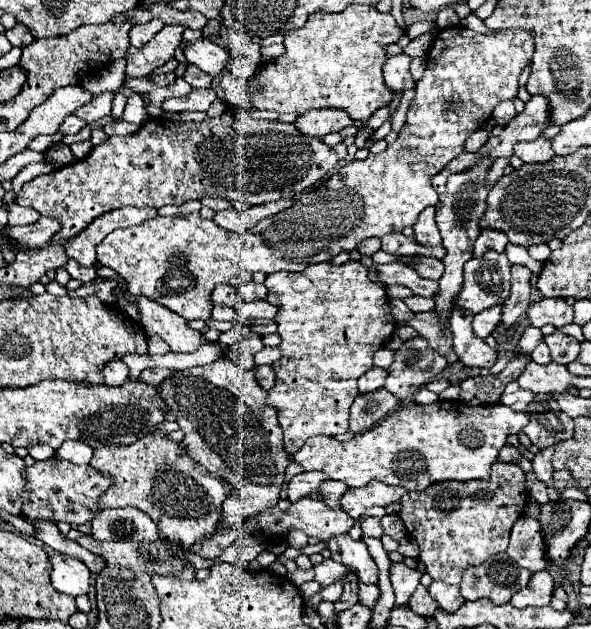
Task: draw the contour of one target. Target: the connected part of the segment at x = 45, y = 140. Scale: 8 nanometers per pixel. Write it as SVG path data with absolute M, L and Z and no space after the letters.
M60 132L54 135L41 135L33 139L28 144L27 148L35 152L42 153L52 144L60 142L63 137L64 135Z

